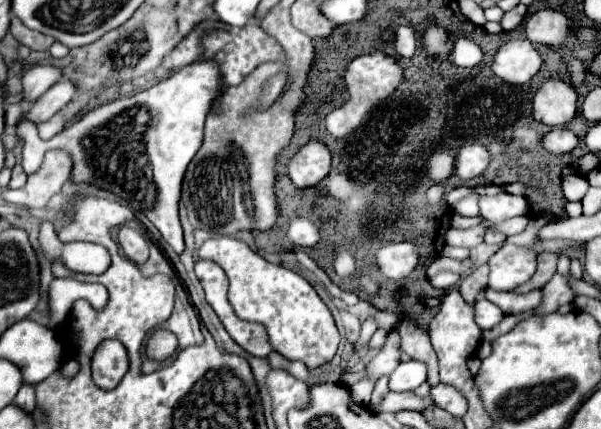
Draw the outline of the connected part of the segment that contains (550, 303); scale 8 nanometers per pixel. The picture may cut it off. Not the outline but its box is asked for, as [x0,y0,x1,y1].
[537,273,577,315]

